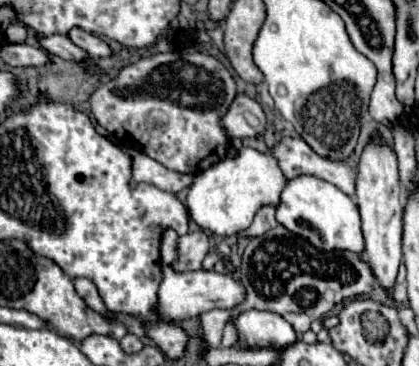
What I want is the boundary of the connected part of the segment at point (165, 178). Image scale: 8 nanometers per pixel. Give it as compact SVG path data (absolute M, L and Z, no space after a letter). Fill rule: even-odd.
M129 150L129 156L133 160L133 178L137 182L147 182L167 192L179 192L181 188L187 188L187 184L191 184L193 176L171 172L159 162L155 162L153 158L149 158L147 154Z

